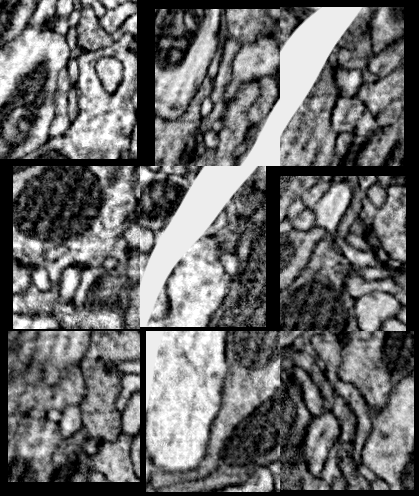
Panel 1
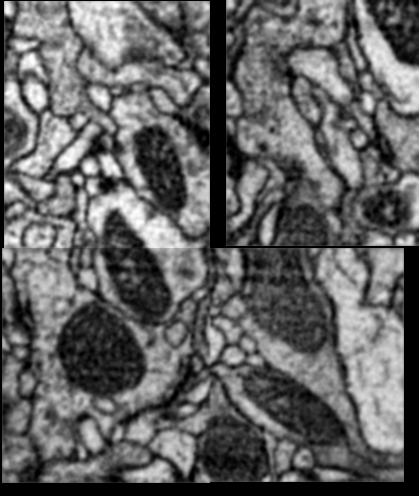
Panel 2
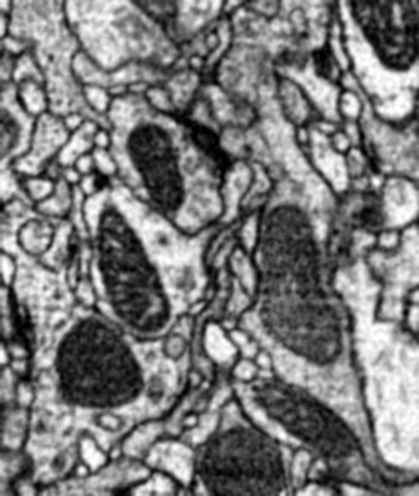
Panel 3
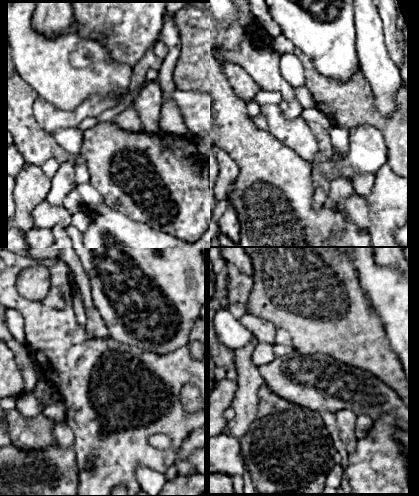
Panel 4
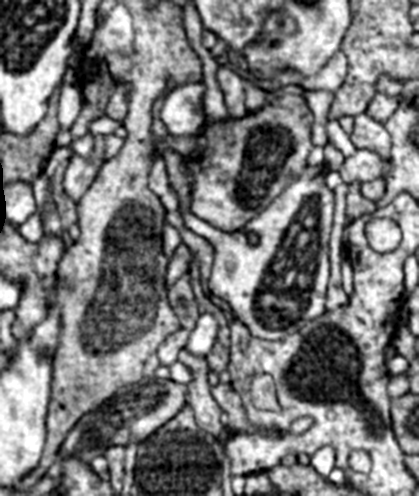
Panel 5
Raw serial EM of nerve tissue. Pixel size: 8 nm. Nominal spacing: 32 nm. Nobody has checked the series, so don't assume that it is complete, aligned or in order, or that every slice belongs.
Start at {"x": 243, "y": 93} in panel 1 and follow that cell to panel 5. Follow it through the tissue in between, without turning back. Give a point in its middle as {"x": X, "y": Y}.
{"x": 78, "y": 178}

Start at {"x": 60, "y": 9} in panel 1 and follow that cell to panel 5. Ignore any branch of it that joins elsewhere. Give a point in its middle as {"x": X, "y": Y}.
{"x": 334, "y": 157}

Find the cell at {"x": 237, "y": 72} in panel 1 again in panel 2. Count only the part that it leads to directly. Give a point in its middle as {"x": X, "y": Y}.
{"x": 319, "y": 64}

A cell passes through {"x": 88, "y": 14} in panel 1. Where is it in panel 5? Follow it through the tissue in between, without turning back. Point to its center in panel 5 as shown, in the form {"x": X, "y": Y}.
{"x": 358, "y": 206}

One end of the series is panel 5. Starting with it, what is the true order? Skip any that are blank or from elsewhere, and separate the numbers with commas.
5, 4, 3, 2, 1

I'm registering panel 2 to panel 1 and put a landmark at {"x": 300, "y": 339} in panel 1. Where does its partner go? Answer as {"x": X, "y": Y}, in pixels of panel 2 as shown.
{"x": 278, "y": 172}

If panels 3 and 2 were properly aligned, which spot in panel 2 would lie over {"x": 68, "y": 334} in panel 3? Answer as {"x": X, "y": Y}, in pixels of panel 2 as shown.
{"x": 69, "y": 320}

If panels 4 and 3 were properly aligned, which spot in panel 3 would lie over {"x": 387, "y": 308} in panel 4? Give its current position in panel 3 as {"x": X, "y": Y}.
{"x": 373, "y": 362}

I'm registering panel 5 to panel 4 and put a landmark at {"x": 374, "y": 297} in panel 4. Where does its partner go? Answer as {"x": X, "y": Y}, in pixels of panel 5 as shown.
{"x": 55, "y": 348}

